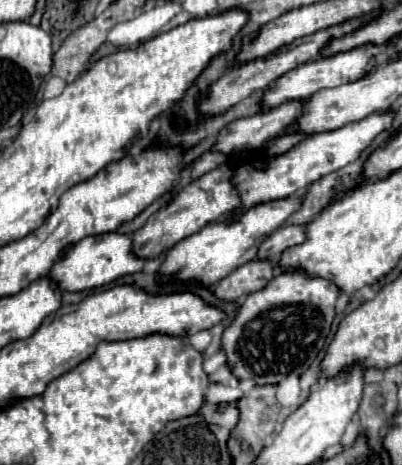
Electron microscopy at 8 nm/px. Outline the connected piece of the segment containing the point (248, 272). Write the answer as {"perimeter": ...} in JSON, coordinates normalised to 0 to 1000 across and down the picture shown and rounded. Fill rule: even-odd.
{"perimeter":[[[632,557],[582,578],[567,596],[557,596],[532,626],[557,647],[597,647],[602,634],[612,639],[632,626],[647,626],[682,596],[682,583],[687,561]]]}

